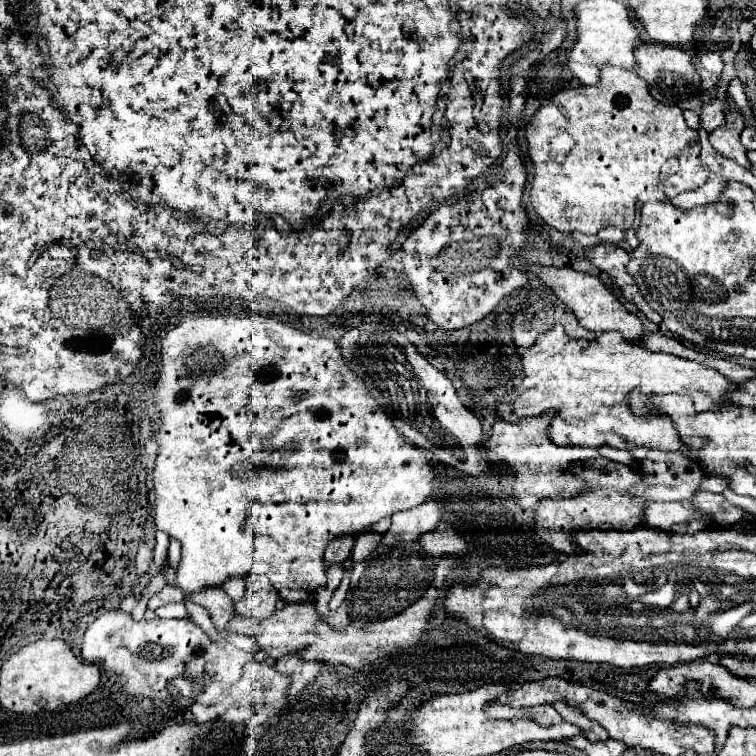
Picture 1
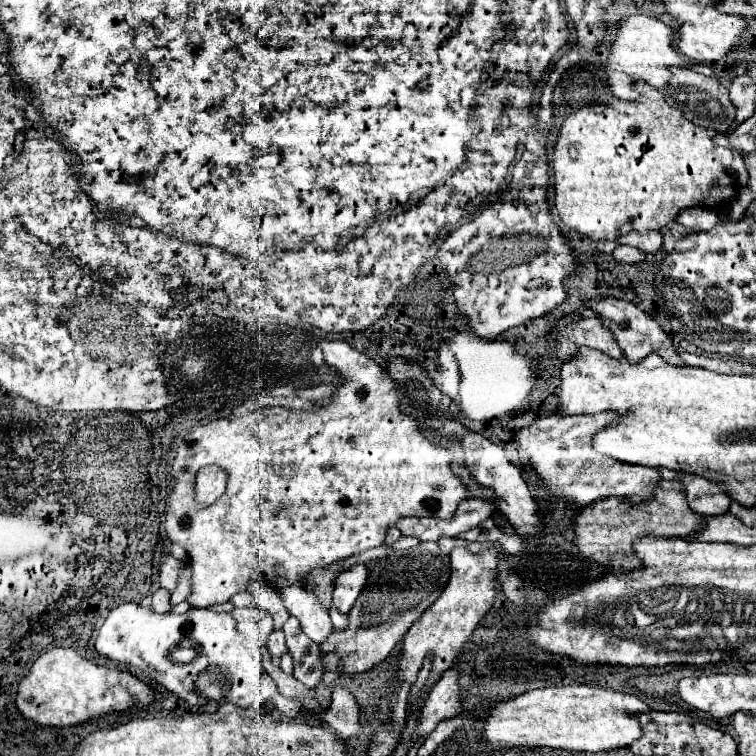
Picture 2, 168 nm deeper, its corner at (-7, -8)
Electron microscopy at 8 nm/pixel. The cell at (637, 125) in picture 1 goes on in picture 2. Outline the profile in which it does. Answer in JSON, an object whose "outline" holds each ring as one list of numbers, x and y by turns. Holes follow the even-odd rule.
{"outline":[[640,84,638,86,638,92,640,92,640,98,638,102,626,102,626,100,618,100,614,98,614,104,592,104,592,106,586,106,586,108,580,108,576,114,570,114,564,124,562,124,562,130,558,134,558,140,556,140,556,150,554,150,554,160,552,160,552,166,554,166,554,188,556,188,556,210,558,210,558,216,564,224,568,224,570,228,578,230,582,236,590,238,590,240,616,240,632,230,636,232,642,232,642,230,648,230,648,228,664,228,668,222,672,222,678,212,682,212,684,208,692,208,692,206,704,206,704,208,720,208,724,204,730,204,736,196,736,180,732,178,732,174,728,174,728,170,722,166,722,162,716,158,714,154,714,142,710,138,710,132,690,120,684,118,684,114,676,108,672,108,668,102,664,102,664,94,660,94,656,88,648,86,648,84]]}

